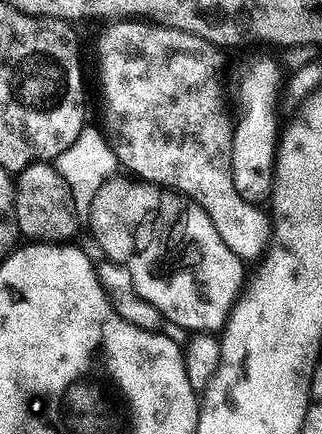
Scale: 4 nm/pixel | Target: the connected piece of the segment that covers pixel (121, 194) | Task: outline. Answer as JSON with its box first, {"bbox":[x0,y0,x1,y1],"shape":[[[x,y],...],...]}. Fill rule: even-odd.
{"bbox":[91,175,245,334],"shape":[[[122,175],[106,180],[91,203],[91,232],[103,251],[102,255],[129,270],[129,278],[133,278],[137,294],[141,294],[149,306],[157,306],[164,321],[176,323],[188,334],[218,333],[245,287],[244,261],[233,254],[225,242],[221,242],[221,234],[217,234],[209,216],[186,196],[157,184],[149,184],[146,180]]]}

